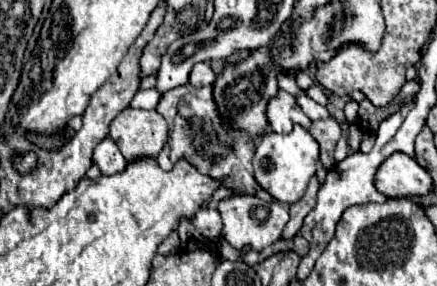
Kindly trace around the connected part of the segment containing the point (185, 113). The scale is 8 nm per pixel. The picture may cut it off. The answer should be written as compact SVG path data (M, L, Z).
M190 84L178 86L174 90L168 90L162 94L156 112L160 112L166 122L168 122L168 142L164 144L162 152L158 154L158 164L164 170L172 170L172 166L180 160L186 158L192 166L196 166L202 174L208 174L212 178L222 178L226 176L226 186L228 188L238 188L240 194L254 194L256 192L256 180L252 174L252 156L254 156L254 140L240 130L226 130L222 126L222 120L218 116L214 98L212 98L212 86L202 86L202 88L194 88Z

